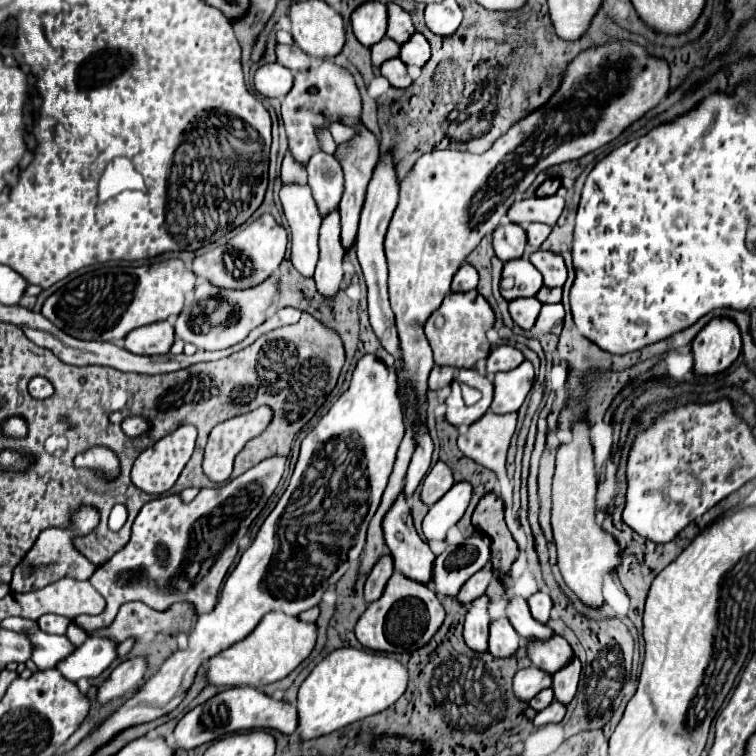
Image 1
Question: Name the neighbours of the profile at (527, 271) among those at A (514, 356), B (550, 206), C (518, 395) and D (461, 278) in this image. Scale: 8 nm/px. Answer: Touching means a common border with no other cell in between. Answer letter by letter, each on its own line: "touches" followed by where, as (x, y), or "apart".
A: apart
B: apart
C: apart
D: apart

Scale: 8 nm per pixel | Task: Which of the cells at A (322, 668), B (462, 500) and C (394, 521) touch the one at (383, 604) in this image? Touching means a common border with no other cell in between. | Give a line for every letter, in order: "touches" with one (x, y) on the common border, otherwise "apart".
A: touches (376, 652)
B: apart
C: touches (410, 578)

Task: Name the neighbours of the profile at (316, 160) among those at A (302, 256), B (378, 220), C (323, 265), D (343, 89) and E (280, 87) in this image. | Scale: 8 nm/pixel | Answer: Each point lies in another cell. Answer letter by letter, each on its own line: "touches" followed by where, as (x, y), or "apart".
A: touches (314, 197)
B: apart
C: touches (331, 208)
D: touches (311, 155)
E: apart

